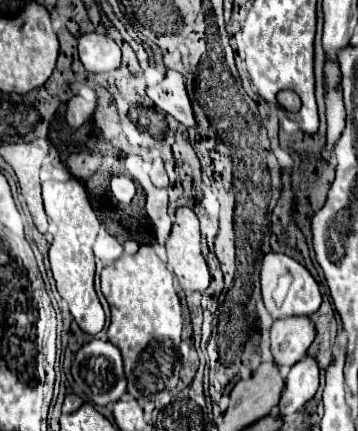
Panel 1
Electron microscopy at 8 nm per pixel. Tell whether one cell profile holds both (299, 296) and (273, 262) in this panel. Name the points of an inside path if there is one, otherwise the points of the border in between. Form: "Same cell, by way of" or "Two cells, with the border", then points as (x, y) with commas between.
Same cell, by way of (305, 294), (308, 282), (293, 266)

